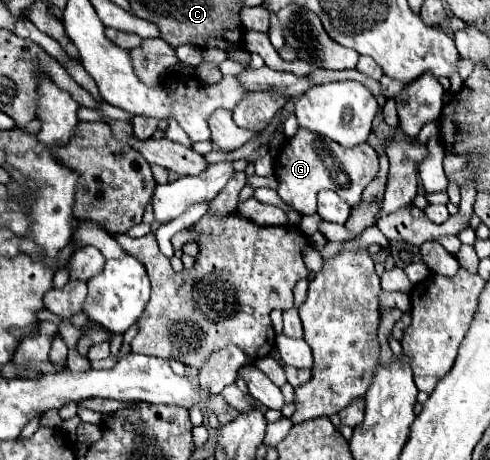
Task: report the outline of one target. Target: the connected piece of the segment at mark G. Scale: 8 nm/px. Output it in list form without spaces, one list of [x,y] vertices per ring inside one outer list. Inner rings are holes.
[[[299,129],[291,139],[287,139],[275,155],[275,179],[279,181],[279,197],[301,215],[317,213],[317,193],[321,189],[335,191],[351,207],[359,205],[363,189],[375,179],[379,171],[377,153],[369,143],[359,143],[355,147],[343,147],[323,135],[309,129]]]

